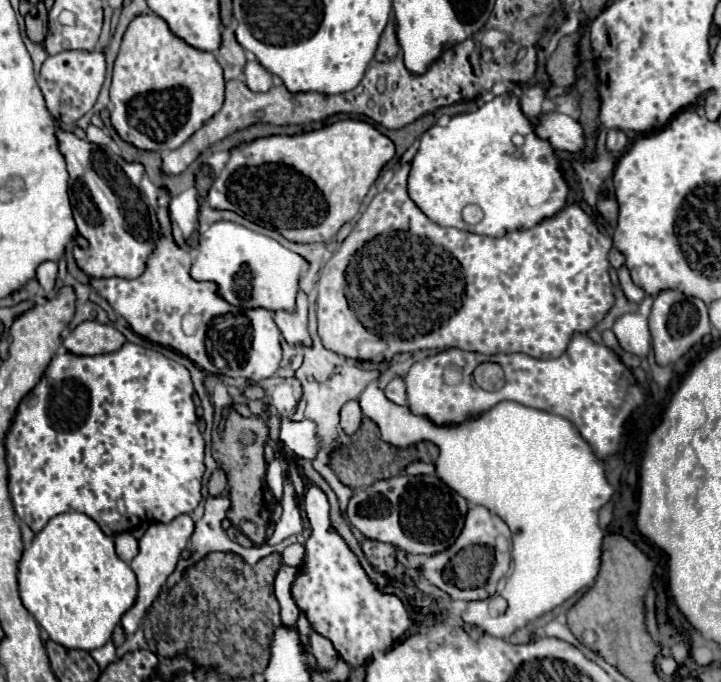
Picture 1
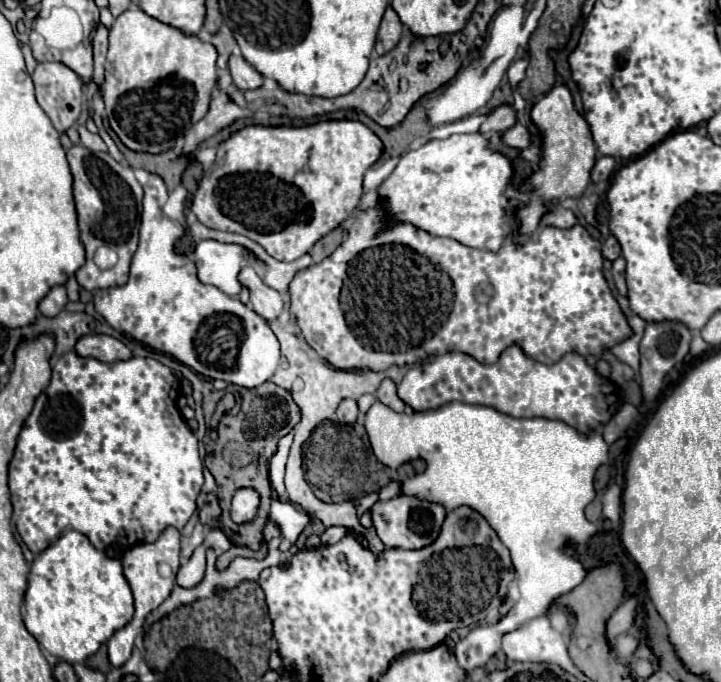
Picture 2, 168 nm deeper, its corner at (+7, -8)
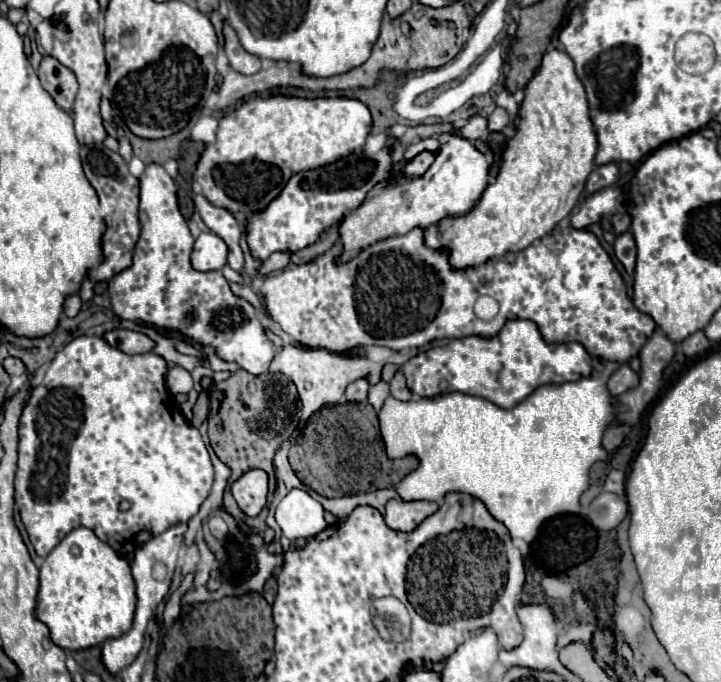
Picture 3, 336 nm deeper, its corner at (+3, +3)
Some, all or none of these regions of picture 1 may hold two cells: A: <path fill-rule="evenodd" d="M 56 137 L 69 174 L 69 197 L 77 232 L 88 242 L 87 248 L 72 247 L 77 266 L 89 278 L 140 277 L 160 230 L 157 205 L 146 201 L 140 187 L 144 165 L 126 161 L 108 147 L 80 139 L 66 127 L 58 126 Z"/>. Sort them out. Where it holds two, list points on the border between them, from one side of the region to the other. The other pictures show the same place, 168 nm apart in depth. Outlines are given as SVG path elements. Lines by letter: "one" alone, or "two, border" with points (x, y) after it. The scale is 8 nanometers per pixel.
A: one

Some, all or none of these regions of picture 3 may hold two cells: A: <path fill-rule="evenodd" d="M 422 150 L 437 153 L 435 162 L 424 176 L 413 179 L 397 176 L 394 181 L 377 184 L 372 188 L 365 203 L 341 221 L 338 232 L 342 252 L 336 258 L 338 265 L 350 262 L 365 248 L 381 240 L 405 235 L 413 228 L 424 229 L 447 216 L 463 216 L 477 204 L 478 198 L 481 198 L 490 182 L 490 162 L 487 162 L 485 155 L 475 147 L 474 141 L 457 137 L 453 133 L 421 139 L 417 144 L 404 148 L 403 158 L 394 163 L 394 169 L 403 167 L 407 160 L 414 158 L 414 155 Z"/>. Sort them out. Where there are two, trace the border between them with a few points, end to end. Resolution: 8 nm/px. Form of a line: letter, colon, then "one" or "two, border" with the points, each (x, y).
A: one

